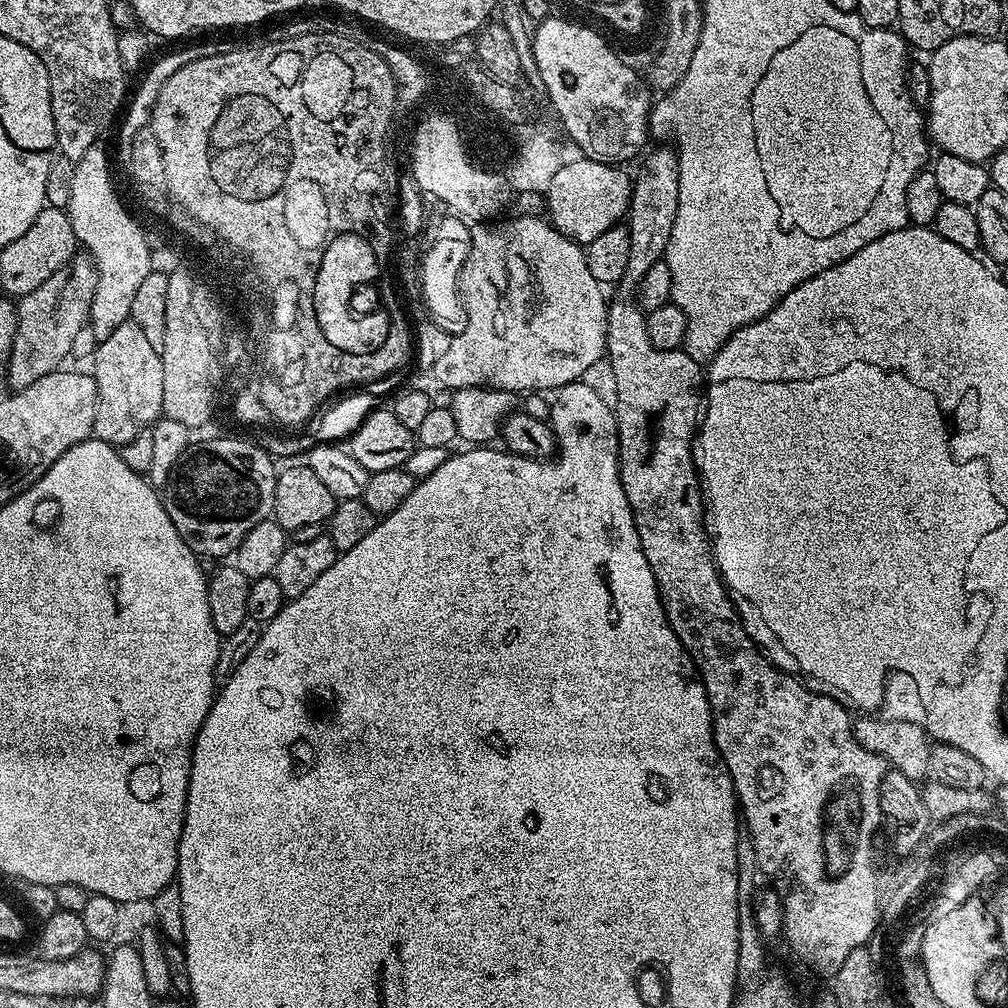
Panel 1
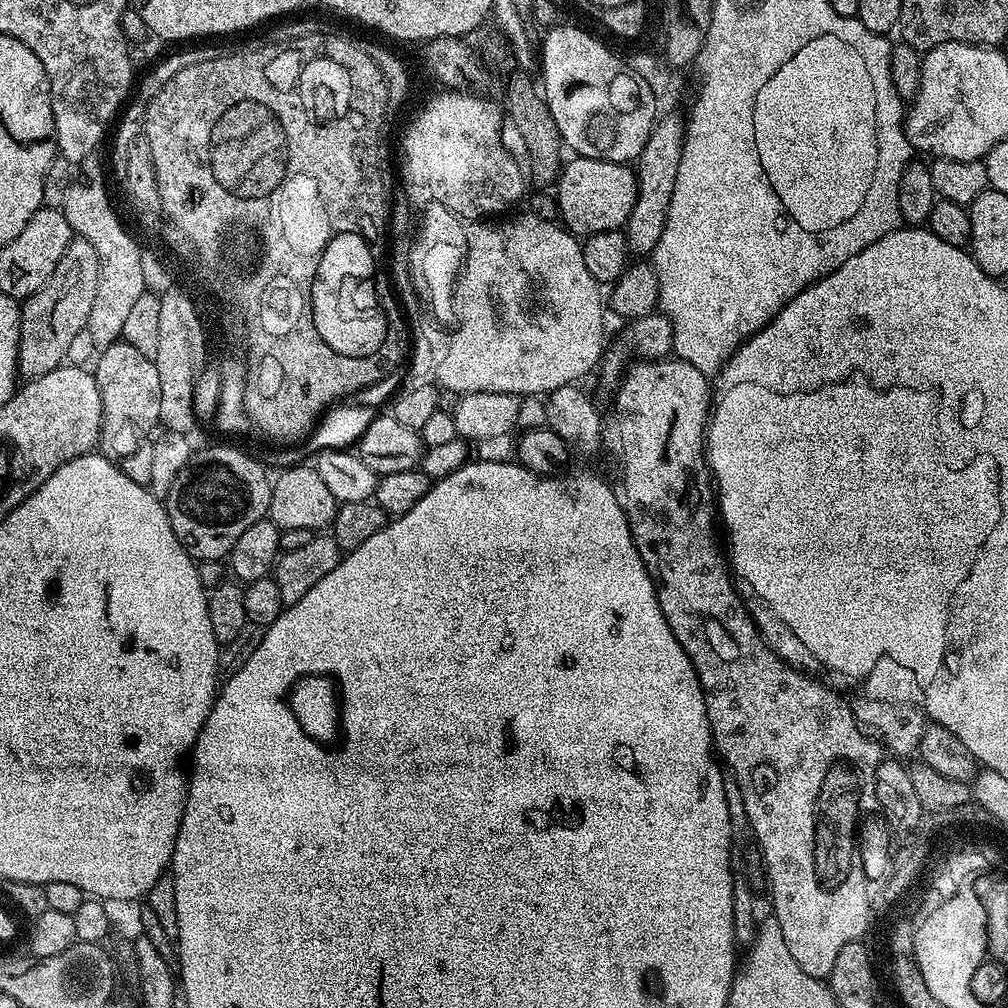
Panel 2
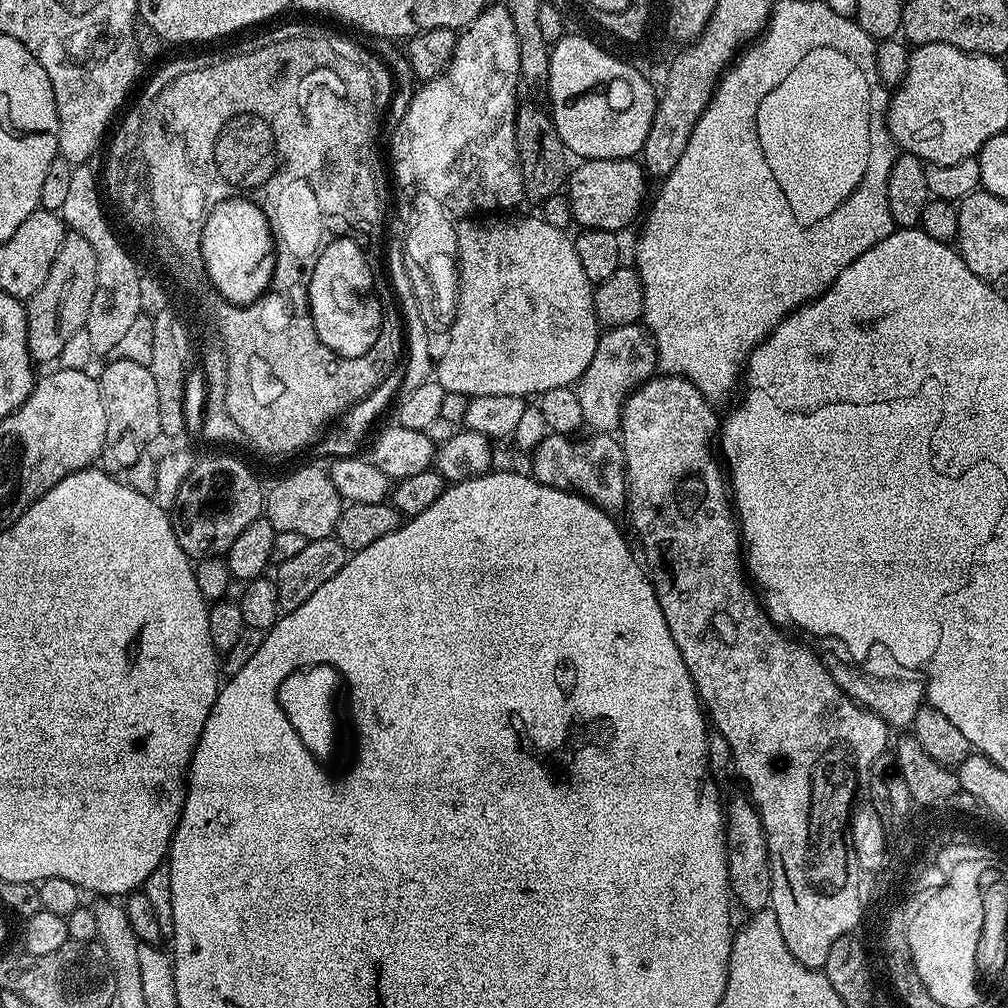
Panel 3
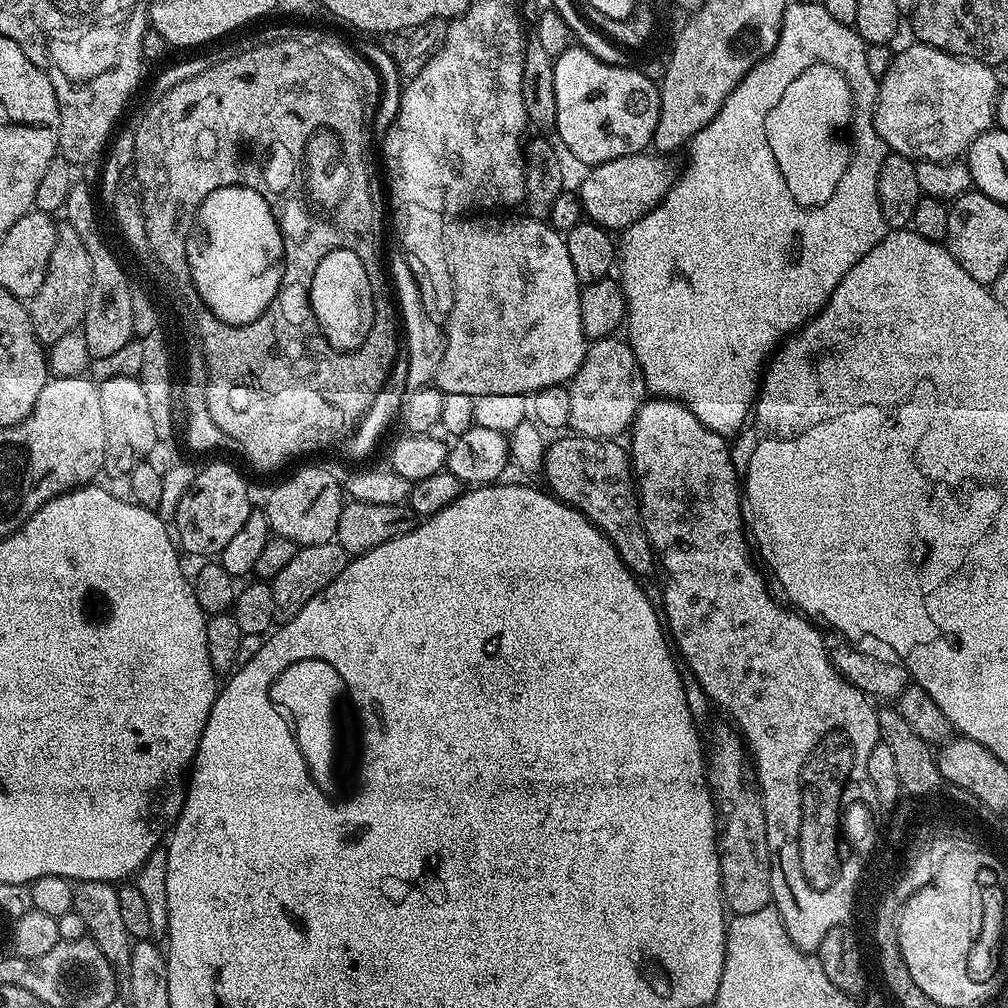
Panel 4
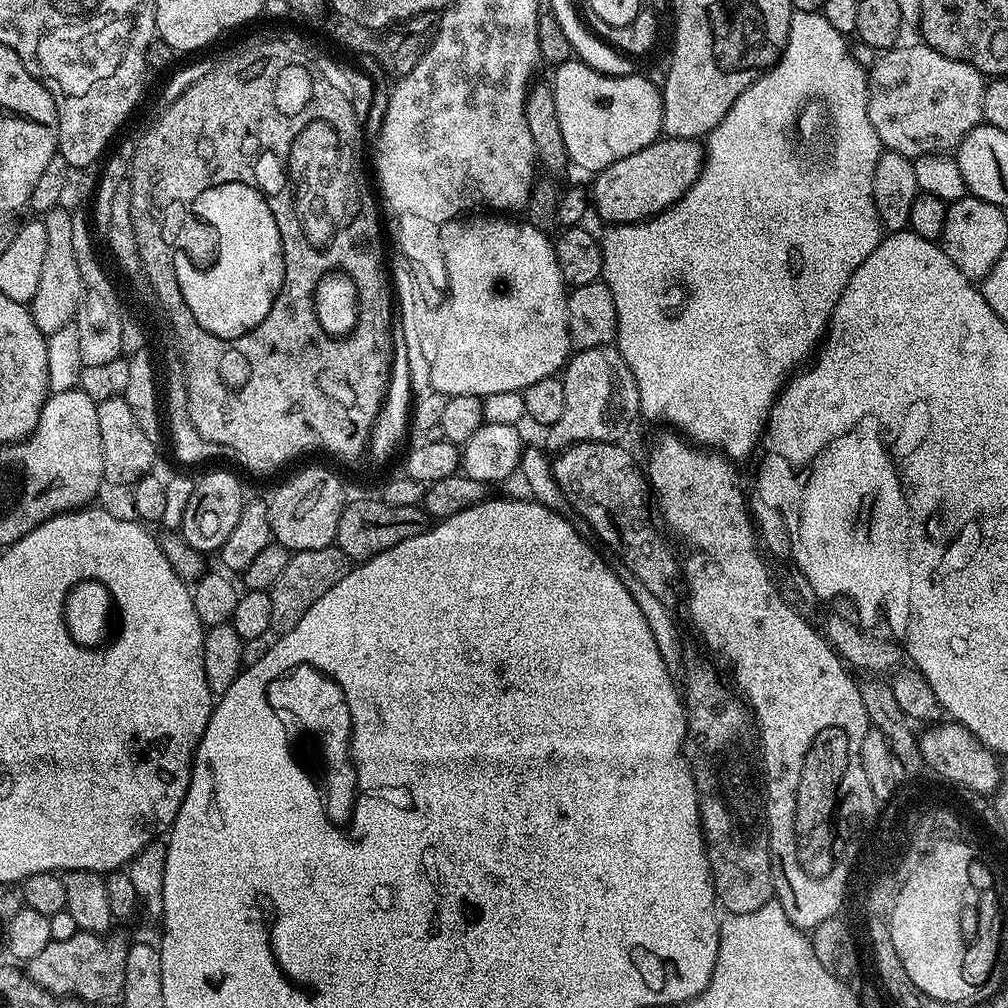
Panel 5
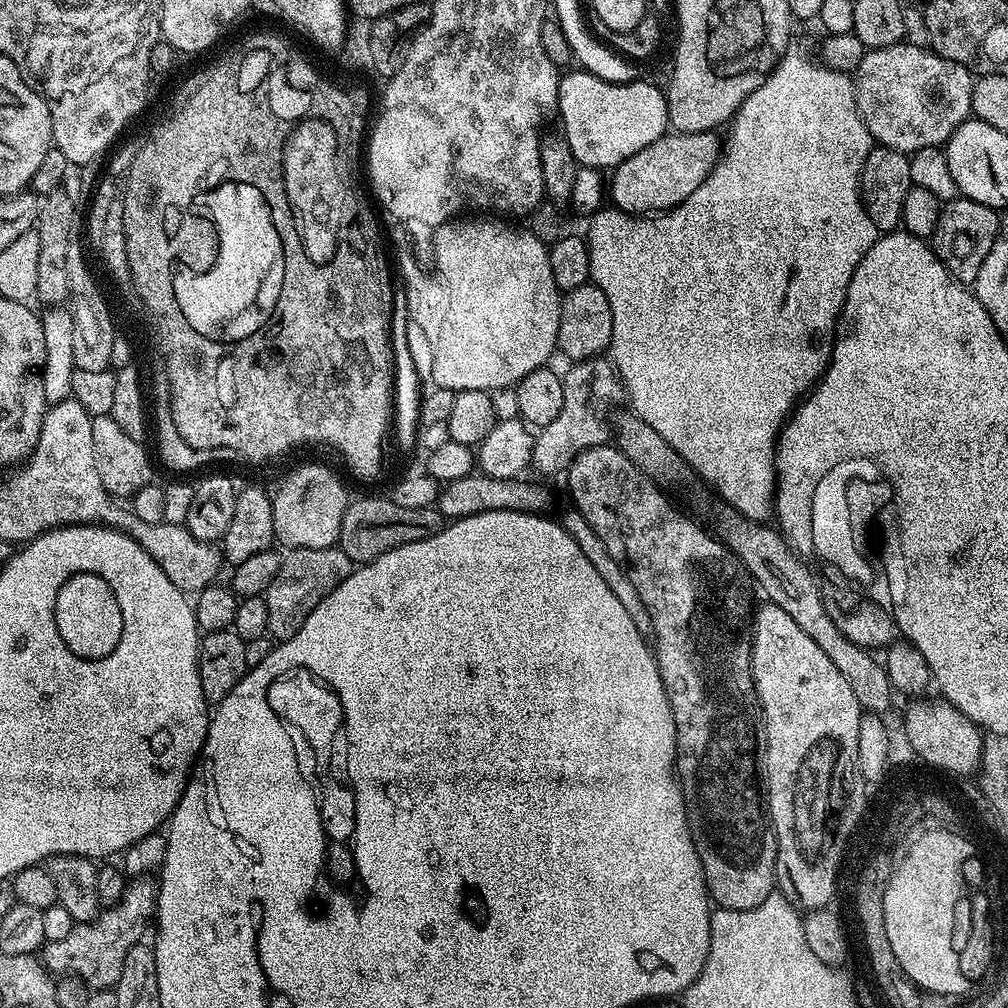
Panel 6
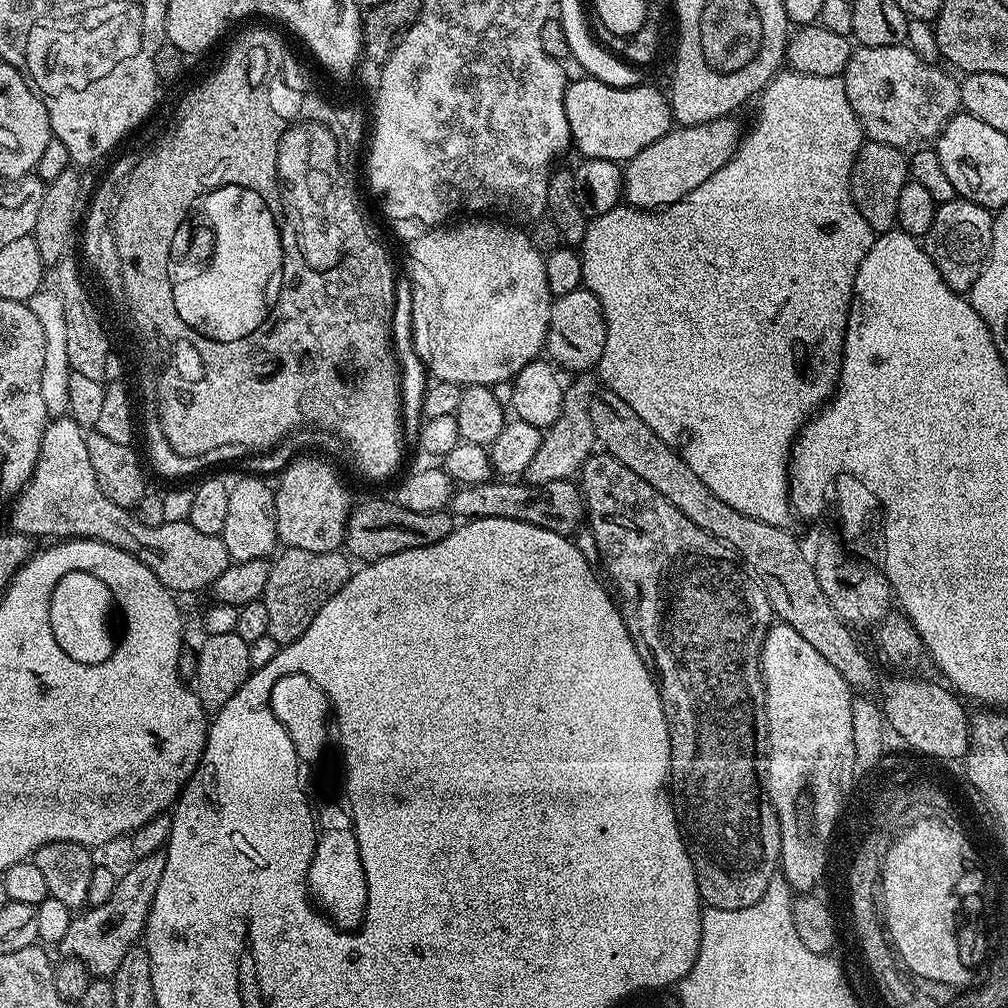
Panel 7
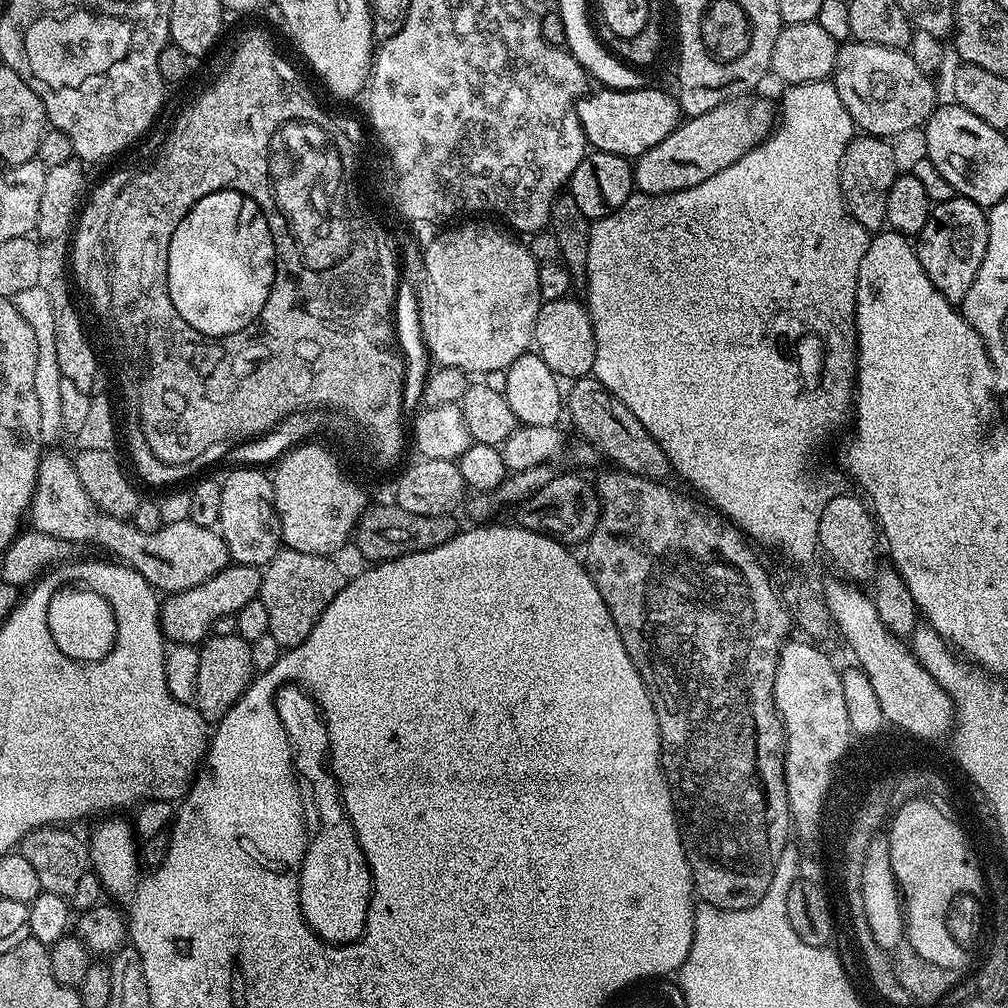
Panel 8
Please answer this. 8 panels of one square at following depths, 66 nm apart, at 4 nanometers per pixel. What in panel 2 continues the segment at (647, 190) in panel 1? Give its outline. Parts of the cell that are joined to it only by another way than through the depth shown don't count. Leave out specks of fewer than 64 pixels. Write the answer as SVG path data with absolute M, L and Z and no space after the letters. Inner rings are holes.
M661 115L652 127L650 138L646 138L646 146L642 146L636 172L636 201L626 225L628 251L633 257L647 257L654 246L658 246L658 238L662 238L666 214L670 210L670 198L674 194L674 182L678 178L678 166L682 162L684 125L685 121L681 117L679 120L676 116Z

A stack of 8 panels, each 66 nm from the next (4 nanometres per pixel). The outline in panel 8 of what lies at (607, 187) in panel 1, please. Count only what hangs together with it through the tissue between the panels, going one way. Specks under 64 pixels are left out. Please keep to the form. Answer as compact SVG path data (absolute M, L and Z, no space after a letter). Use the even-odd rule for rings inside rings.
M749 94L714 106L706 114L685 119L658 146L635 157L634 184L643 195L664 196L667 192L686 190L714 178L718 170L734 166L738 158L750 154L763 140L767 140L778 120L778 112L764 96Z

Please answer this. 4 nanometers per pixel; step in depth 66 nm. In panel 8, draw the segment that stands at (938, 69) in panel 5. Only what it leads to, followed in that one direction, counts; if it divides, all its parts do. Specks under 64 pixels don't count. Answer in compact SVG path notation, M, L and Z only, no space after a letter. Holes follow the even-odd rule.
M853 39L844 42L837 50L836 66L830 77L831 83L838 90L838 98L842 98L842 106L850 114L850 118L861 133L881 138L893 138L903 132L912 132L928 123L938 107L936 88L932 85L933 77L927 72L918 70L914 58L902 48L887 48L877 44L868 44L865 40Z

